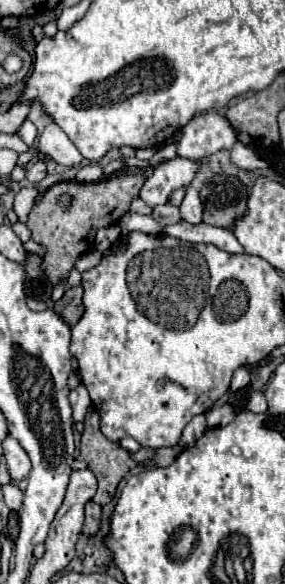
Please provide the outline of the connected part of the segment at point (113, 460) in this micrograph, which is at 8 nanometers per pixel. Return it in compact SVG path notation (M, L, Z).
M90 409L90 413L88 413L86 419L84 419L84 433L82 433L82 441L80 441L80 453L82 453L82 459L86 461L88 469L90 469L90 471L96 475L96 479L98 479L98 493L94 495L92 501L98 503L98 505L106 505L106 503L112 501L120 479L122 479L136 463L132 461L130 453L120 447L118 441L110 441L110 439L106 439L106 437L102 435L98 421L100 421L98 413L96 413L94 409Z

